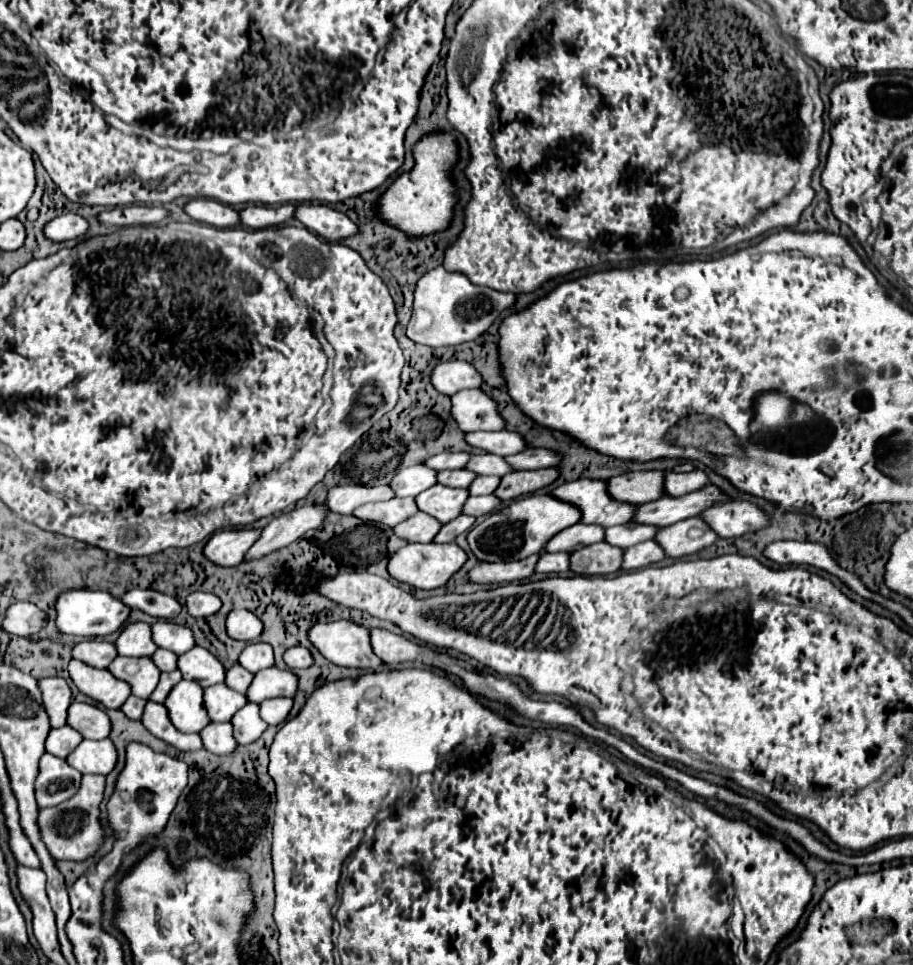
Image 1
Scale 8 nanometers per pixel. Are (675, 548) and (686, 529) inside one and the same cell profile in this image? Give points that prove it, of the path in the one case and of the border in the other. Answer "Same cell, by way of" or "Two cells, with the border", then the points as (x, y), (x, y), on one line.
Same cell, by way of (674, 535)

